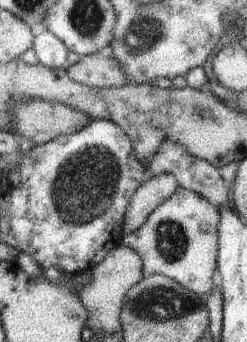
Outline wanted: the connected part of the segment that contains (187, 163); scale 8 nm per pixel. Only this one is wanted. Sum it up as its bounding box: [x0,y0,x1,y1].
[144,141,230,208]

